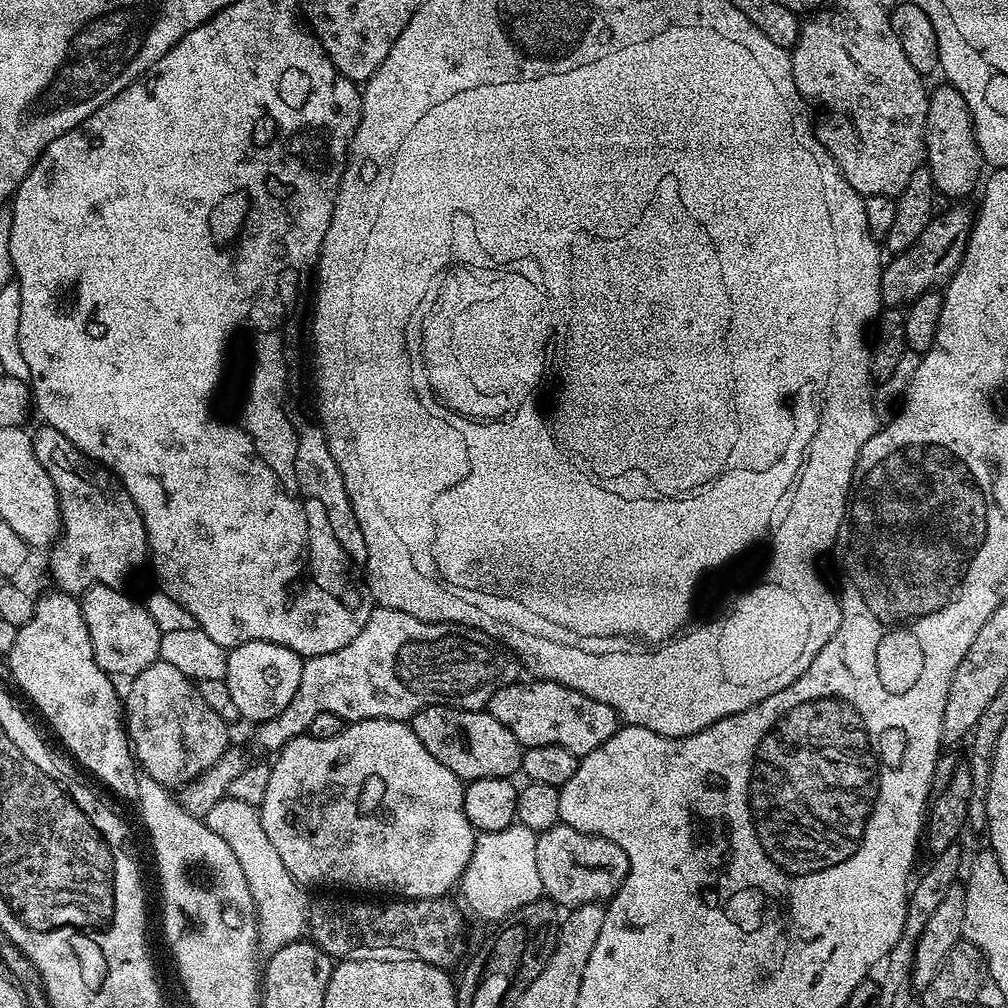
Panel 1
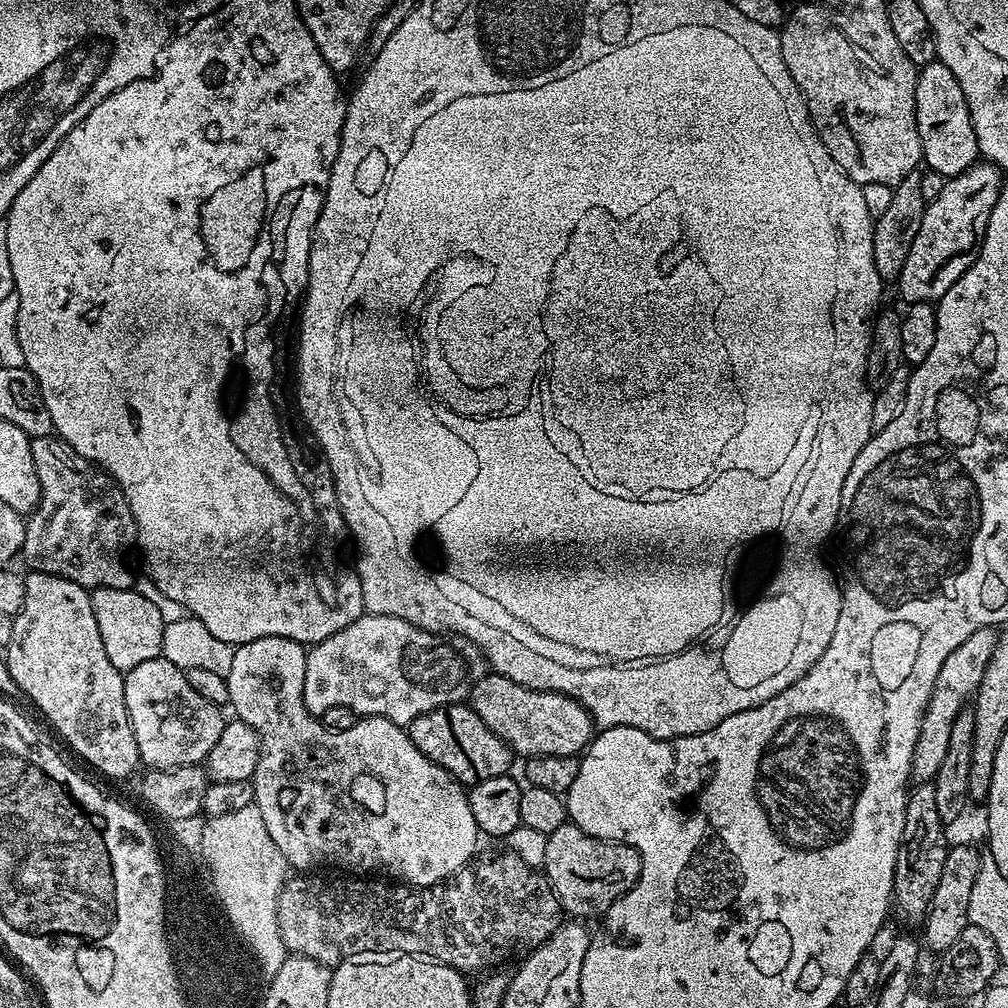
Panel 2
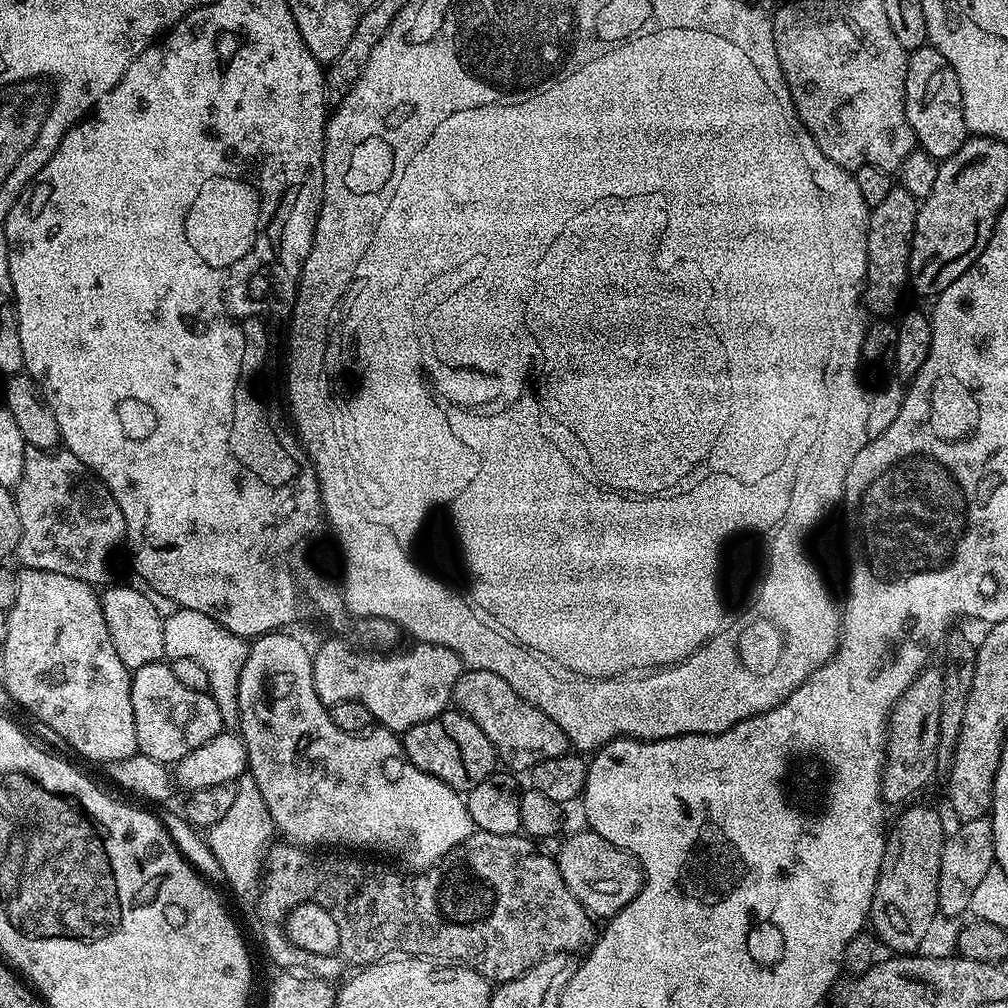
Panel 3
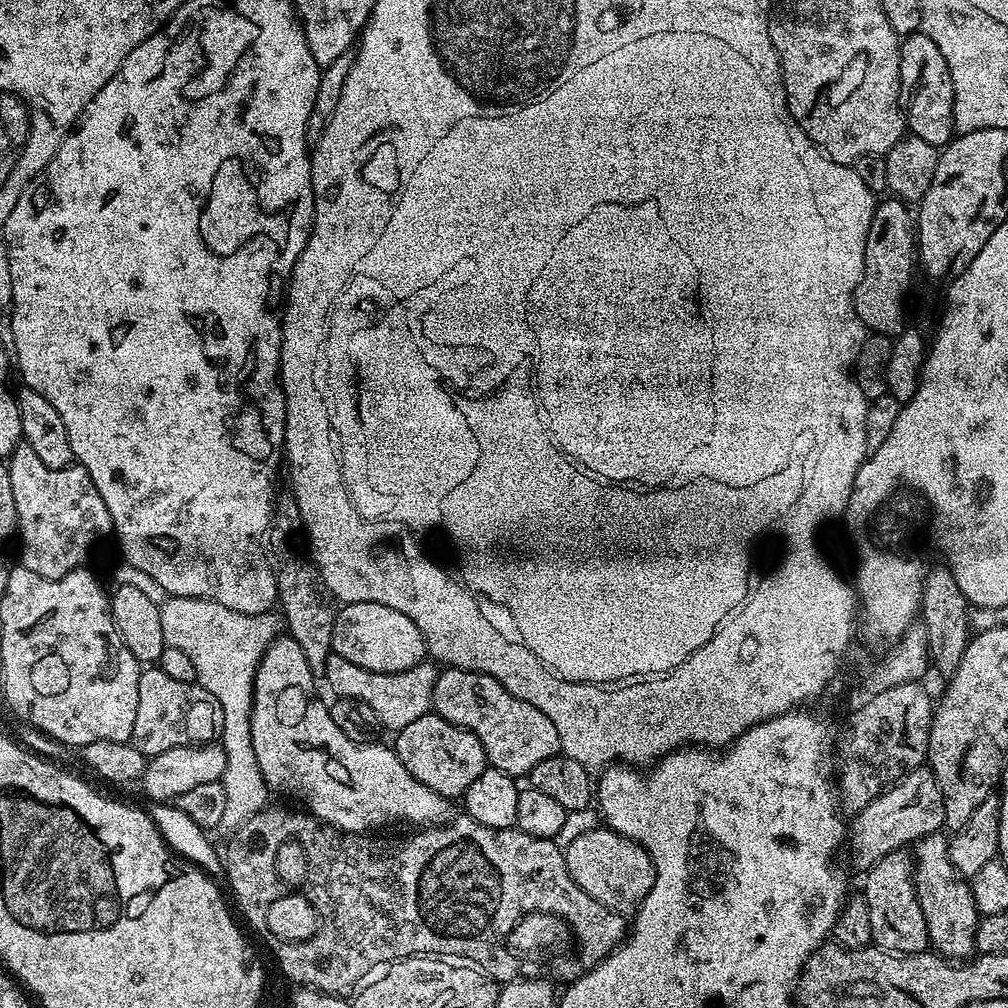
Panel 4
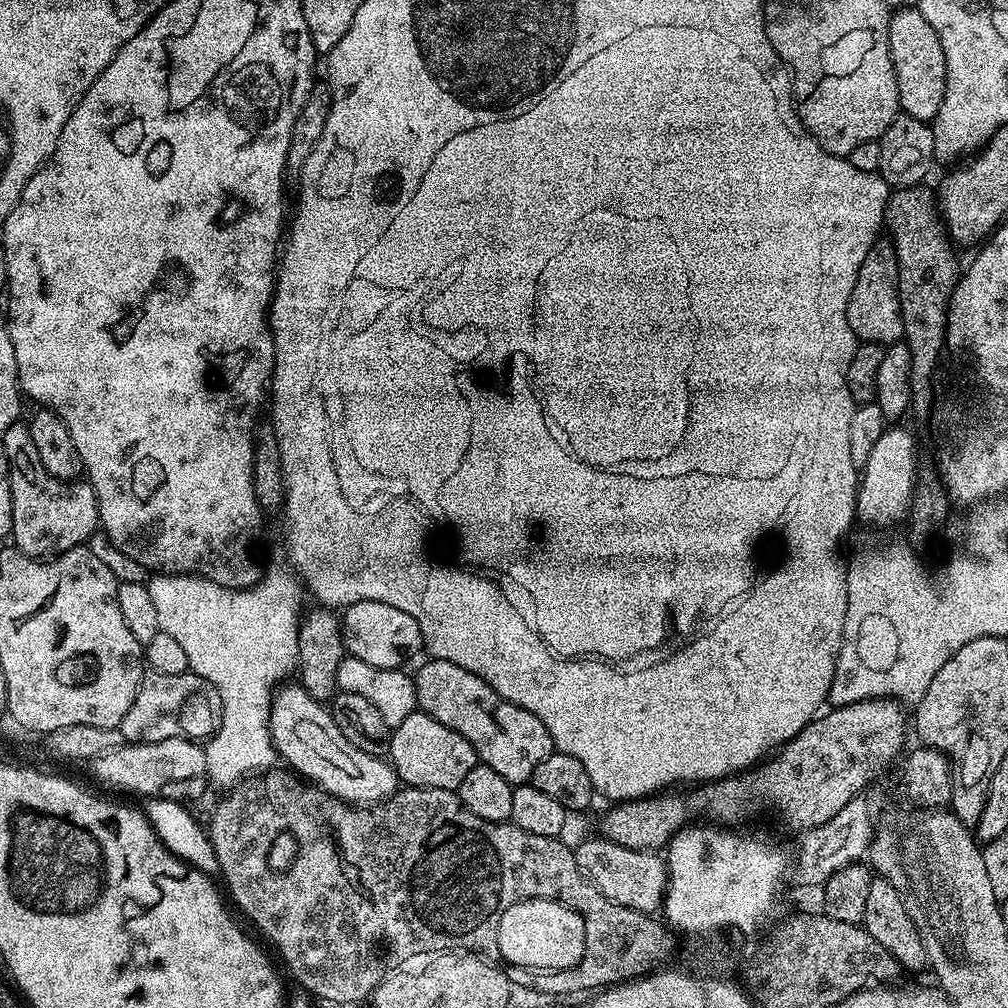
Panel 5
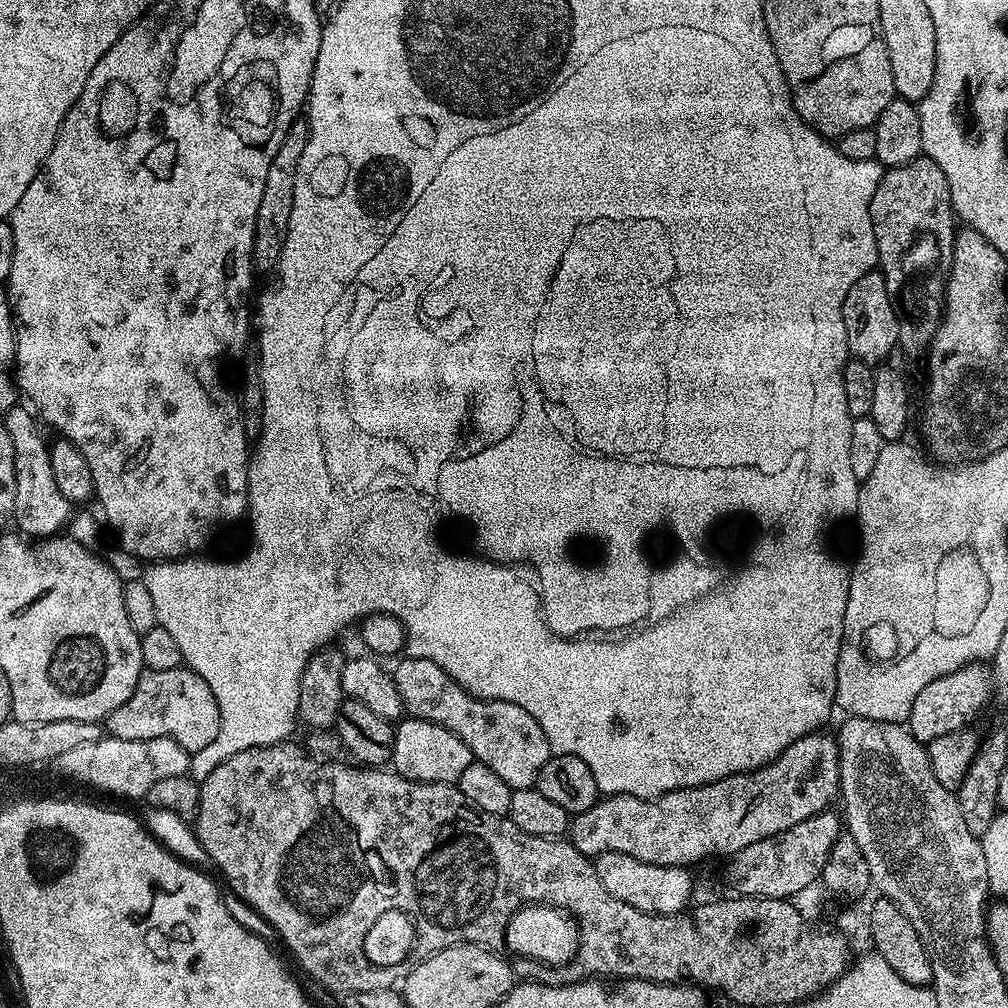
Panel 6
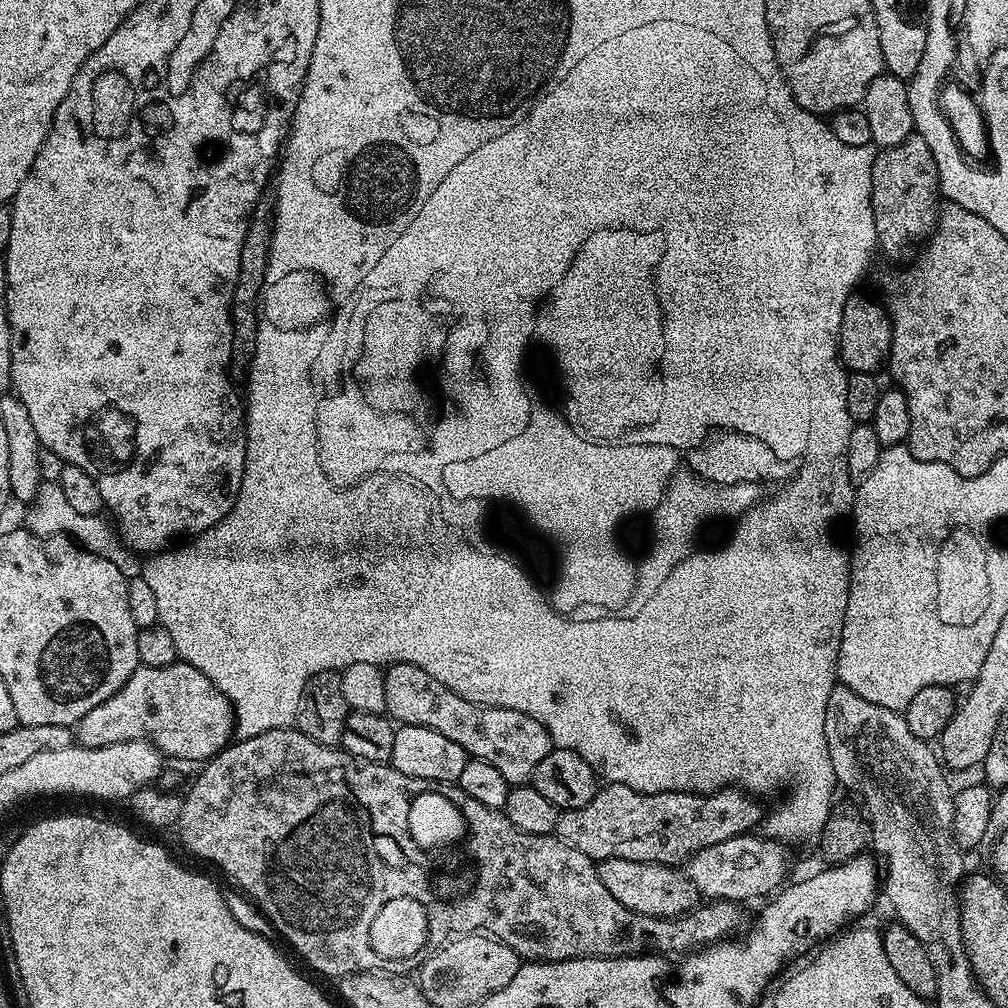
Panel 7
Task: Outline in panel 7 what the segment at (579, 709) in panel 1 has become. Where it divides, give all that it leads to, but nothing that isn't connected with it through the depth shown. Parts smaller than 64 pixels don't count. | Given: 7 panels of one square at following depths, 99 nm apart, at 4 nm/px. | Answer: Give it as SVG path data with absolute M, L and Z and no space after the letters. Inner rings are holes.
M393 664L385 671L386 713L397 725L426 726L446 734L450 742L458 742L469 757L495 766L509 786L524 786L534 774L534 766L546 758L554 747L550 734L542 722L518 710L484 708L466 702L454 690L442 686L438 678L430 678L426 670L409 664Z

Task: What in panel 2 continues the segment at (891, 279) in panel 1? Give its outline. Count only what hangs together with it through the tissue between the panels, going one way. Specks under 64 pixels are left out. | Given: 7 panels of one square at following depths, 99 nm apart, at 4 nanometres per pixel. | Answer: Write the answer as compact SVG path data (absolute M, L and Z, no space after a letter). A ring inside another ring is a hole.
M975 162L962 174L947 177L938 198L927 201L922 226L898 277L900 292L916 302L936 302L966 274L976 260L990 214L1000 197L1001 169L989 162Z

